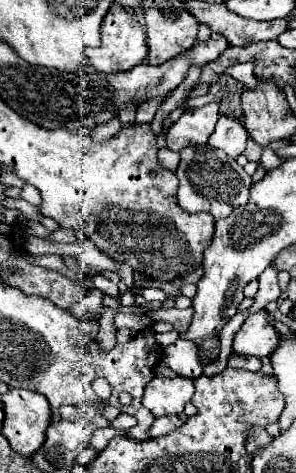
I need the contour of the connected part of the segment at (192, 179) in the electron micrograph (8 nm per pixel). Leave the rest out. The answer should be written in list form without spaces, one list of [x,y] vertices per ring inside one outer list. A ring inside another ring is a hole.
[[[187,147],[181,151],[181,163],[175,171],[179,179],[179,189],[177,189],[177,203],[187,209],[189,213],[197,211],[207,211],[215,219],[227,217],[231,209],[245,205],[249,199],[249,189],[251,189],[251,177],[243,171],[243,167],[227,157],[221,149],[209,149],[205,147]]]

